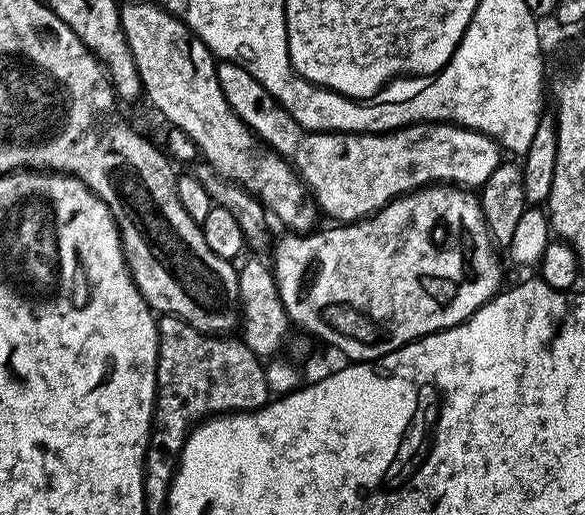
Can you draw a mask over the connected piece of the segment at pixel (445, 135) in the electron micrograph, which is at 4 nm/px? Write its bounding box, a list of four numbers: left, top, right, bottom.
[216,61,503,225]

